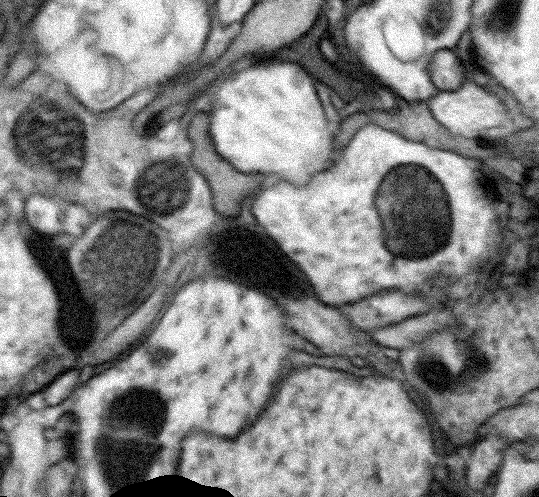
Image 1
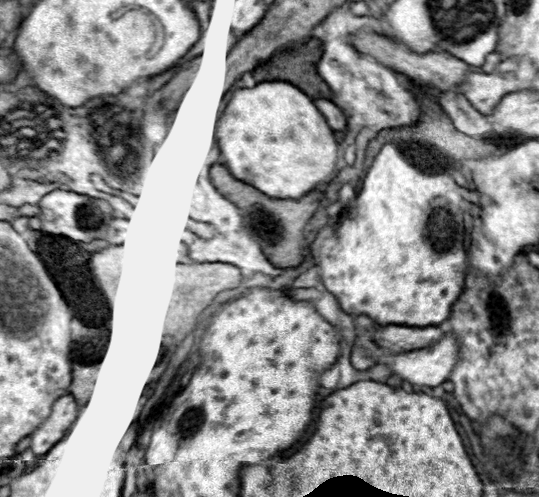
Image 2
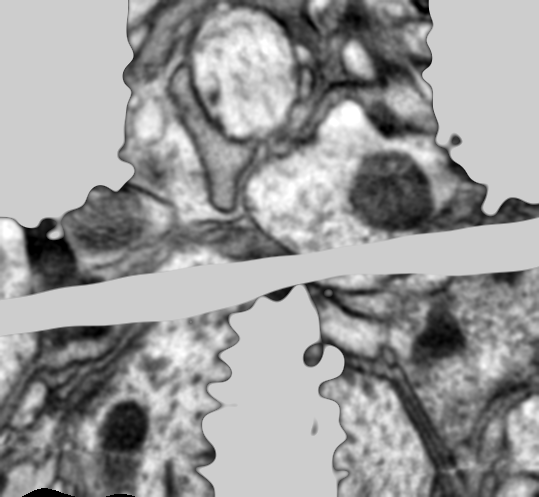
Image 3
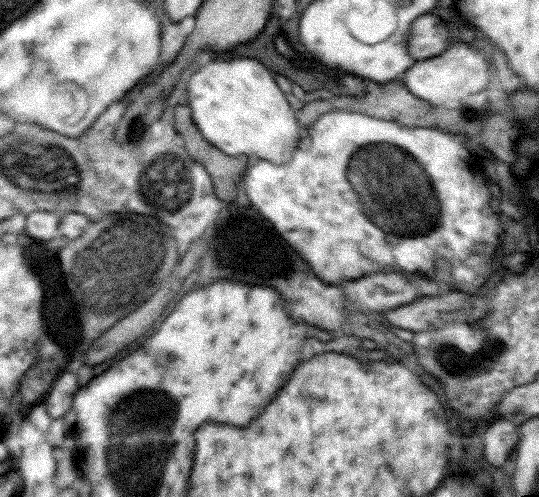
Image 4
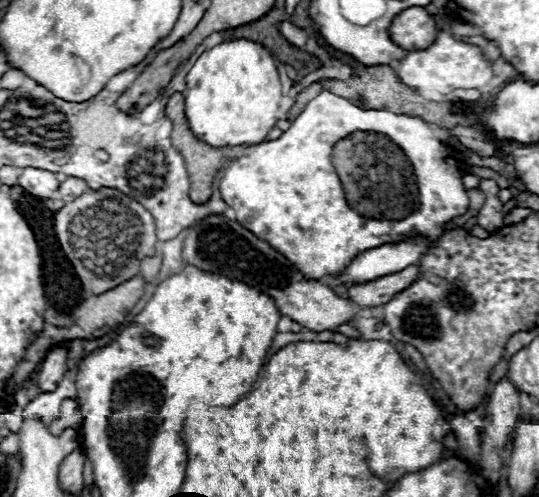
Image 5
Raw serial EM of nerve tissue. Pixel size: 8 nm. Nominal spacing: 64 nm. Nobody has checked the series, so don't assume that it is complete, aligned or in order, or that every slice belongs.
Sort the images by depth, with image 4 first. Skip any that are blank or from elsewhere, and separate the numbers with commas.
4, 1, 5, 3, 2

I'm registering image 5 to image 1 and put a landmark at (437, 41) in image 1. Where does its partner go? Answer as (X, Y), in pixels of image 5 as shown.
(405, 1)

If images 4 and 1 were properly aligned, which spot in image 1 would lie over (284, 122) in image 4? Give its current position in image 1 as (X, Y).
(319, 141)

